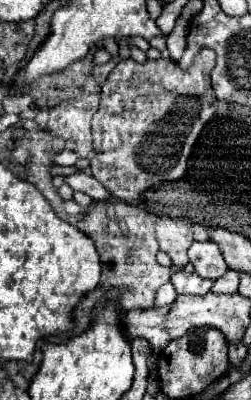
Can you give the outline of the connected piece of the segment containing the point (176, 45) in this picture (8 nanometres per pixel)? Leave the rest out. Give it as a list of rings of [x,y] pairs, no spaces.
[[[178,17],[174,31],[172,31],[170,37],[166,39],[170,57],[172,57],[174,61],[180,61],[180,57],[182,57],[182,53],[184,53],[184,49],[186,49],[186,29],[188,29],[188,23]]]

